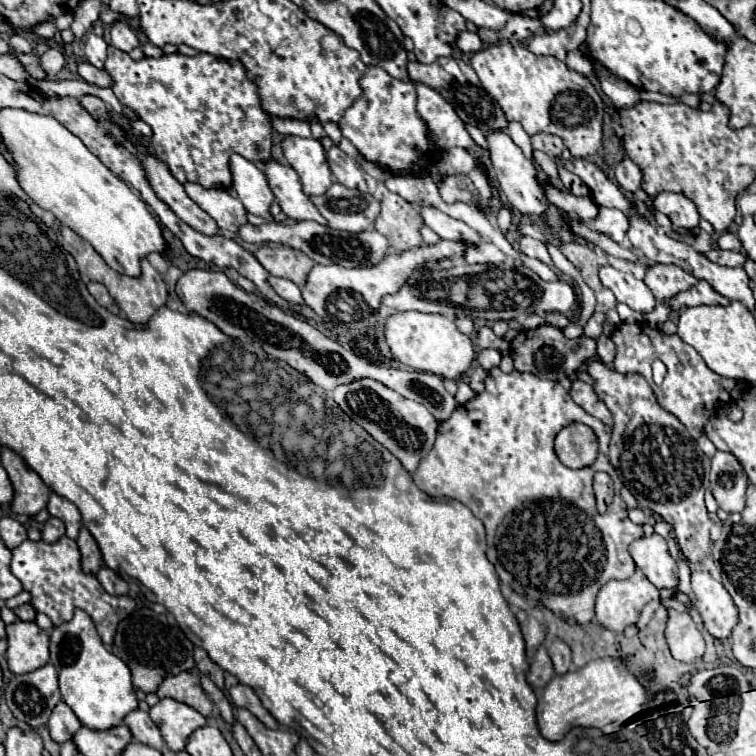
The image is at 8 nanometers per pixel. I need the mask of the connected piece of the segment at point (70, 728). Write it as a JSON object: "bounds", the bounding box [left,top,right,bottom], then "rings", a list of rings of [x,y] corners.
{"bounds":[48,702,82,744],"rings":[[[58,702],[56,708],[52,710],[52,716],[48,720],[48,730],[50,730],[50,736],[54,742],[62,744],[62,742],[68,742],[74,738],[74,734],[82,728],[80,720],[76,718],[76,714],[64,704],[64,702]]]}

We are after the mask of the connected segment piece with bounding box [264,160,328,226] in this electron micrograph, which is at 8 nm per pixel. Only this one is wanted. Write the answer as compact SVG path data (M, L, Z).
M270 160L270 162L264 164L264 172L266 172L266 178L270 182L270 188L272 188L274 196L280 202L282 212L290 220L296 220L296 222L314 220L314 222L324 224L324 226L328 224L324 220L324 216L312 204L310 196L304 194L302 184L298 180L298 174L290 166L284 166L284 164L278 164L278 162Z

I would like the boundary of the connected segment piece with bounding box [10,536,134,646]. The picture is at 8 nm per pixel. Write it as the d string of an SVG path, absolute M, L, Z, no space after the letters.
M66 536L56 544L46 544L42 540L22 542L16 550L12 550L10 570L22 582L22 588L32 596L30 604L36 608L36 612L46 614L52 624L58 626L68 622L74 616L74 610L80 608L94 620L106 646L112 644L120 618L126 618L134 610L134 600L130 596L108 594L94 574L86 574L82 570L80 550L76 542Z

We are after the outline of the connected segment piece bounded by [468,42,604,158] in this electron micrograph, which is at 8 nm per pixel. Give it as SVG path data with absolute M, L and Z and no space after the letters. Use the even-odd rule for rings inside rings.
M496 44L488 46L480 52L474 52L468 64L478 74L484 90L496 98L496 102L502 106L508 120L516 120L522 124L522 128L528 132L528 136L546 132L552 136L562 138L564 146L572 152L574 158L588 158L592 156L600 144L602 144L602 116L604 116L604 104L594 90L594 86L580 76L578 72L572 72L564 62L552 58L552 56L536 56L526 46L520 44Z

